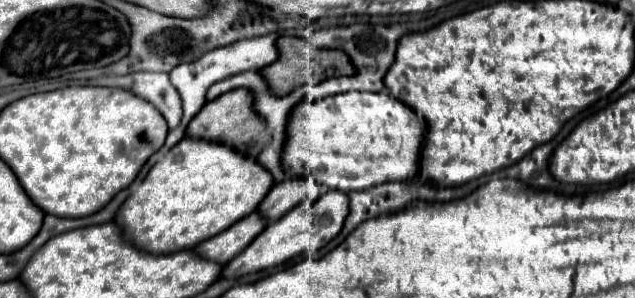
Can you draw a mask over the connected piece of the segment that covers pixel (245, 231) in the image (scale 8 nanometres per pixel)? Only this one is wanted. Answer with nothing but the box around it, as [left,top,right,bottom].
[195,211,269,265]

